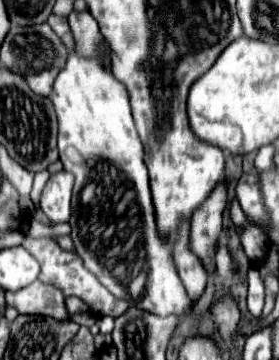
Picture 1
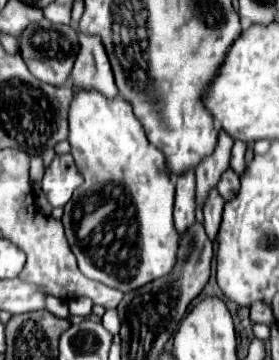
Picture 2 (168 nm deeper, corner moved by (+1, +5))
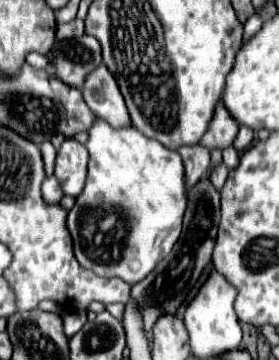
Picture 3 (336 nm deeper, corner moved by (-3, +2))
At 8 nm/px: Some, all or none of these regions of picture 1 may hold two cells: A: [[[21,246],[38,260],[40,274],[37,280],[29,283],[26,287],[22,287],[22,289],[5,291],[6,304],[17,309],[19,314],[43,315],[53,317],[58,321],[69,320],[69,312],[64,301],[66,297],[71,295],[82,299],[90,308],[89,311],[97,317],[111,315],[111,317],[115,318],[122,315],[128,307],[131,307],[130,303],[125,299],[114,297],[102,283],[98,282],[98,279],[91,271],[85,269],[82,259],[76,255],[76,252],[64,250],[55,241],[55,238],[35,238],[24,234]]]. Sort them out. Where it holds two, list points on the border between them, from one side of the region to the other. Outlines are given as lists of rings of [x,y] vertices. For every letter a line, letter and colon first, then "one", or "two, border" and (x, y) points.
A: two, border (37, 280), (53, 284), (63, 294), (64, 298)

